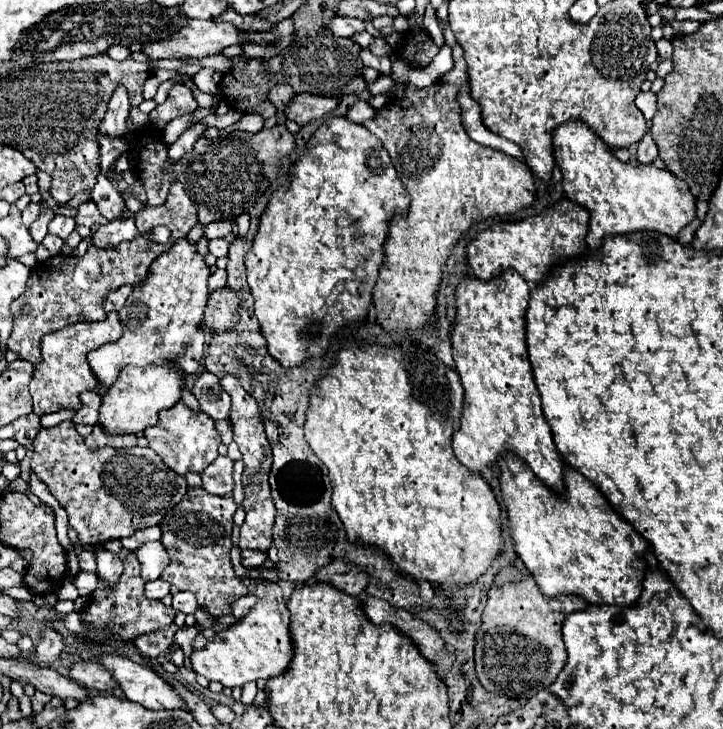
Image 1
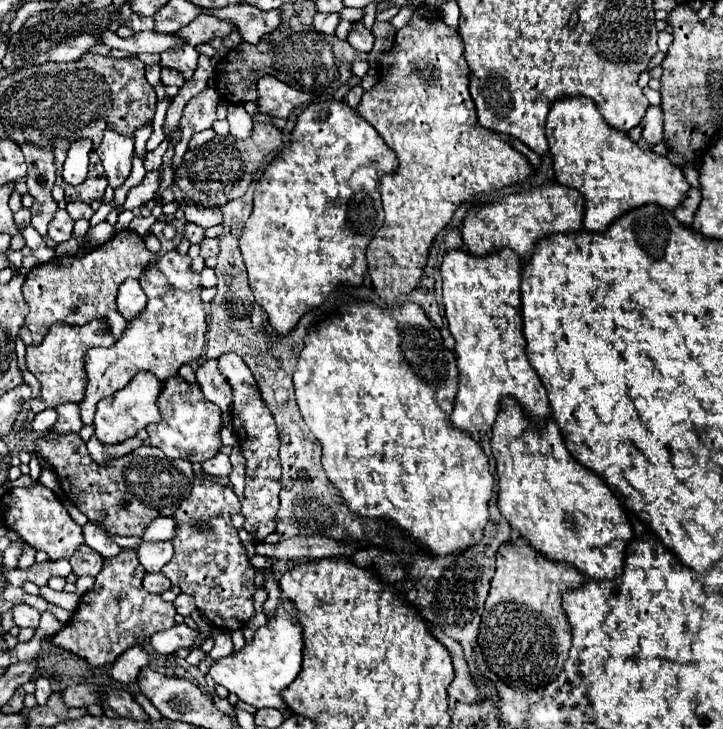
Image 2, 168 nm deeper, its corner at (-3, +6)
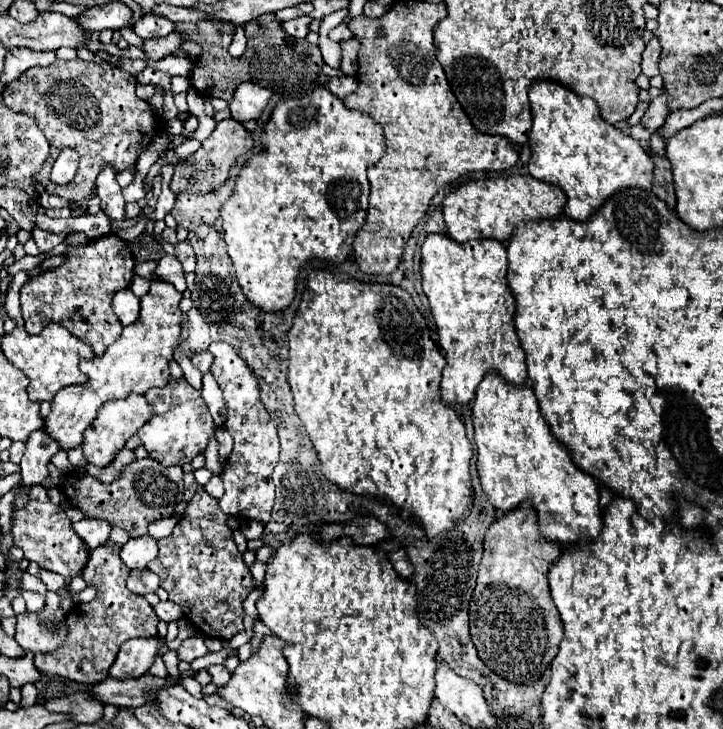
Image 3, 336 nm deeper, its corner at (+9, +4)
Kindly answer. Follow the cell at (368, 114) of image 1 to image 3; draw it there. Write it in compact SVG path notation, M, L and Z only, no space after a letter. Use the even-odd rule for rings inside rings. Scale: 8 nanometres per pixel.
M334 76L328 82L328 90L338 98L346 98L348 94L356 92L356 86L358 86L358 82L354 76L340 76L340 78Z

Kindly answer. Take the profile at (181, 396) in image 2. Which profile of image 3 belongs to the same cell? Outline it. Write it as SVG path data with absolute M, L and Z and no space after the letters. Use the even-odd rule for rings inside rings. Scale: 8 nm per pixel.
M170 378L164 388L152 388L144 396L150 402L154 416L140 428L138 438L154 460L158 460L162 466L182 466L184 462L192 462L196 454L204 452L214 430L214 420L198 390L194 390L184 378Z

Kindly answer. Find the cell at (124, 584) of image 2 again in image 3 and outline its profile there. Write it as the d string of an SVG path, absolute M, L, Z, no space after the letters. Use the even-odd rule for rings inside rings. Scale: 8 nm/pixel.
M106 544L90 550L88 562L82 570L82 578L86 584L96 588L94 602L76 604L68 616L68 638L64 646L58 646L48 654L34 654L34 664L40 672L64 676L76 682L100 682L108 676L108 670L122 646L122 642L130 638L152 638L156 636L158 616L154 608L144 600L144 596L136 596L126 588L126 578L130 570L120 560L120 546Z

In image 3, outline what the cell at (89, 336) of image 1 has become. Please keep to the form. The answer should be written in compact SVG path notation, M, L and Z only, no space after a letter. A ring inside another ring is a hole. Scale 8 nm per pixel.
M48 324L40 334L26 334L24 326L16 326L10 334L4 334L2 350L10 364L22 370L30 380L28 396L32 402L52 402L58 390L72 384L84 384L86 376L80 372L78 360L94 356L94 350L84 344L84 340L72 336L58 324Z

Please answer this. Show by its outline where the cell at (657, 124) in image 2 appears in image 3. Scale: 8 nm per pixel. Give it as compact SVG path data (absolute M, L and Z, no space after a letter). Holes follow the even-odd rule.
M660 94L658 98L654 98L654 100L650 102L650 106L648 106L648 110L644 112L644 116L642 116L640 124L642 124L648 132L656 132L656 130L664 124L666 116L668 116L668 108L666 108L666 94Z

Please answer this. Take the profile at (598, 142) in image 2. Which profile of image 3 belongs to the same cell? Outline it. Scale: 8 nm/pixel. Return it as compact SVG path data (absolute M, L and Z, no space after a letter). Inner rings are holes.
M552 80L534 82L528 96L534 118L530 130L532 158L528 172L566 192L566 218L586 222L612 194L624 188L652 188L654 162L650 152L616 126L604 122L592 98L582 98Z

